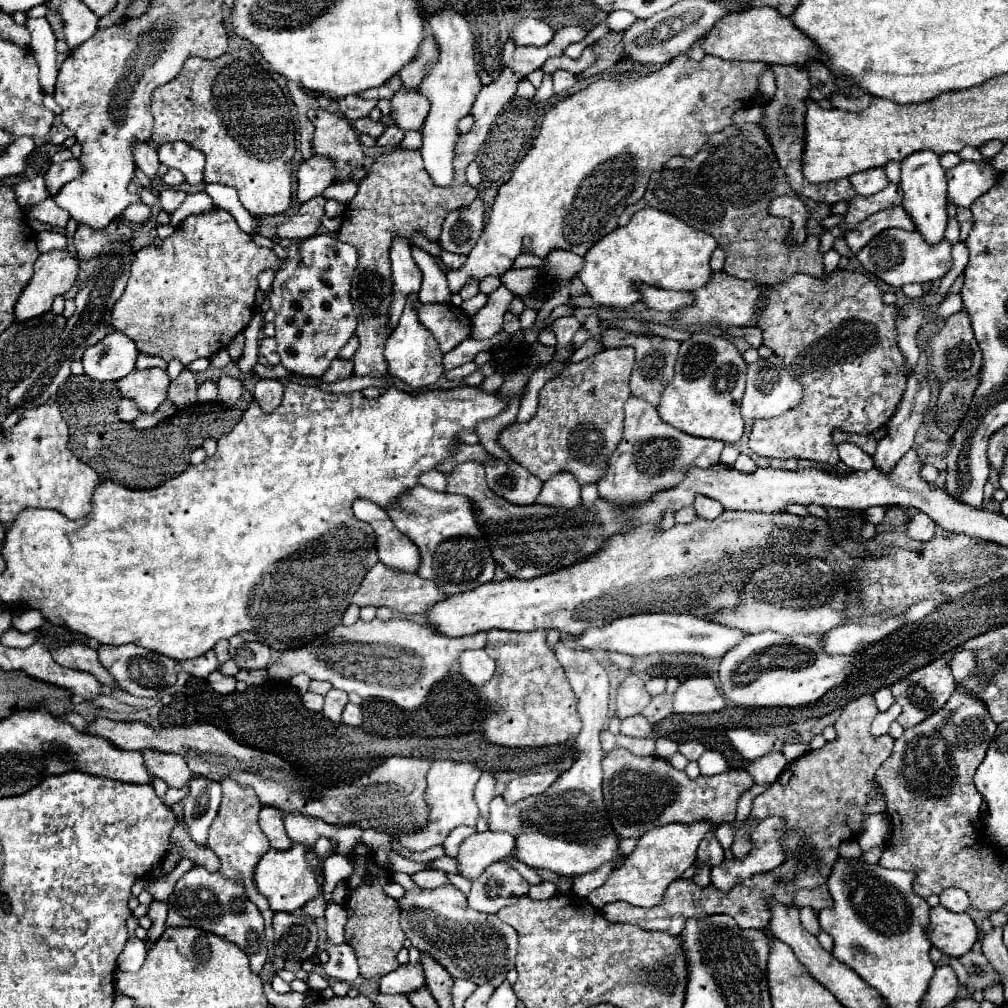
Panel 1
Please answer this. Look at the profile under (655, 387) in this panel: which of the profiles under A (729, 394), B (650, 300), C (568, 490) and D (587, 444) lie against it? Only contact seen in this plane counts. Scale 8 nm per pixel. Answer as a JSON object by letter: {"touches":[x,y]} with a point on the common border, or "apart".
{"A":{"touches":[672,375]},"B":"apart","C":"apart","D":{"touches":[634,362]}}

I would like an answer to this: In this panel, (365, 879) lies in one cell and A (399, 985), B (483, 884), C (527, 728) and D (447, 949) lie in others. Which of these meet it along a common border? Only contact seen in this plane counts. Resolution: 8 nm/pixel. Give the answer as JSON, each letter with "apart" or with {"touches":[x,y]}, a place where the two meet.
{"A":{"touches":[389,972]},"B":"apart","C":"apart","D":{"touches":[399,920]}}

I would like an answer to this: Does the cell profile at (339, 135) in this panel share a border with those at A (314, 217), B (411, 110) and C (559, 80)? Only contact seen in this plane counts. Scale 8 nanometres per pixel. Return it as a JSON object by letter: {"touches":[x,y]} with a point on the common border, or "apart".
{"A":"apart","B":"apart","C":"apart"}

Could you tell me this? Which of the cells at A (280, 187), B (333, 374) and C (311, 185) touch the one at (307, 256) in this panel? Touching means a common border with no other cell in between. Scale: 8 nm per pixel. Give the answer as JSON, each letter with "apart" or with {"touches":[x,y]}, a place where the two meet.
{"A":"apart","B":{"touches":[328,367]},"C":"apart"}

